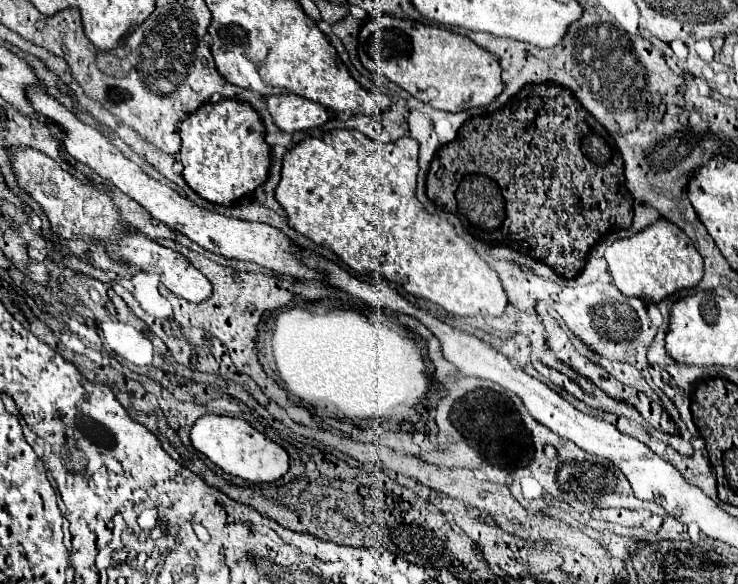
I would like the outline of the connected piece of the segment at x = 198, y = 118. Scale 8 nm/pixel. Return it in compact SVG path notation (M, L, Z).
M220 100L216 104L208 102L200 106L194 114L190 114L182 124L180 124L180 162L184 164L184 180L186 184L200 196L206 198L208 202L220 204L220 206L230 206L236 200L244 196L252 196L268 178L268 168L270 168L270 146L264 140L264 124L260 116L252 110L248 102L238 102L238 100Z

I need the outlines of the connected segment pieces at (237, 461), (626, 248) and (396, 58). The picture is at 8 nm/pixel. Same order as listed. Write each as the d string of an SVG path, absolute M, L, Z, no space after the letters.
M216 414L202 416L196 420L196 424L190 430L190 442L194 450L204 454L226 474L238 476L248 482L274 482L288 472L286 450L274 444L272 440L268 440L264 434L260 434L252 426L248 426L248 422L242 418L216 416Z
M664 218L630 238L610 244L604 252L604 258L614 284L624 296L636 296L652 304L658 304L684 288L694 288L704 276L704 262L694 242Z
M392 16L368 20L358 36L358 56L366 68L384 74L414 98L452 114L470 108L484 108L504 90L500 80L502 68L490 52L474 44L468 36L426 26L422 22Z

